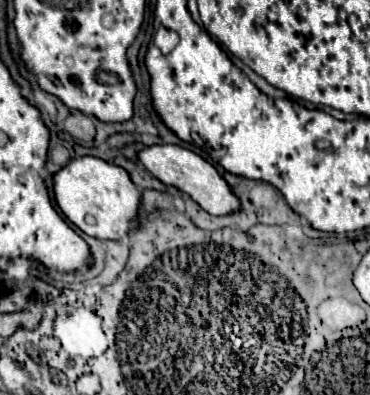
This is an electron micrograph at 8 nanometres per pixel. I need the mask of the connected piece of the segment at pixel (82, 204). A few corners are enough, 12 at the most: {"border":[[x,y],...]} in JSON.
{"border":[[94,156],[70,160],[54,200],[84,234],[122,240],[140,190]]}

